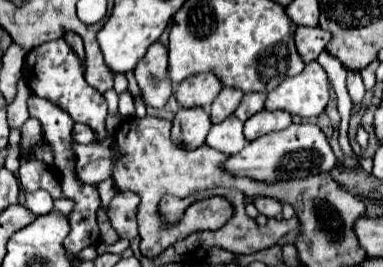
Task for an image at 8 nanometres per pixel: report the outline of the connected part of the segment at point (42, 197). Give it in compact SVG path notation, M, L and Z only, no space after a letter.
M34 191L34 193L26 195L24 207L26 207L30 213L34 213L34 215L46 215L46 213L52 211L54 199L52 199L50 193L46 193L46 191Z

